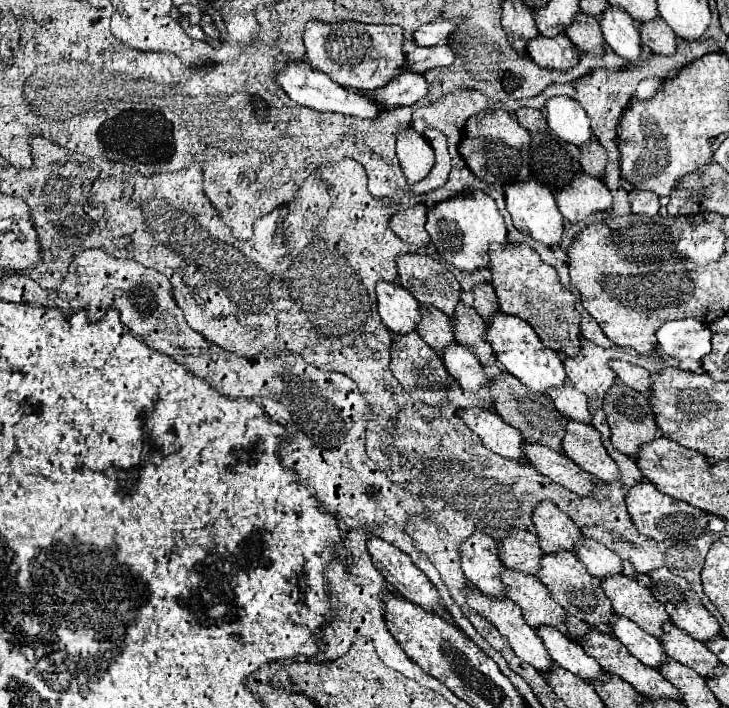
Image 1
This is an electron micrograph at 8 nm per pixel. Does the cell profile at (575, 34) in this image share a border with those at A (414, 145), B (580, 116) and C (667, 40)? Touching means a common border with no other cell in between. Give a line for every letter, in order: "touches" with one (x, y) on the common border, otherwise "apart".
A: apart
B: apart
C: apart

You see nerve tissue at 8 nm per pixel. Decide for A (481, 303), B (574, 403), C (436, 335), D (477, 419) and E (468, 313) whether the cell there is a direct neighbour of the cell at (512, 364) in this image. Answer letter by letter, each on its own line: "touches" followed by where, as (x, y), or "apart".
A: touches (492, 317)
B: touches (557, 388)
C: apart
D: apart
E: touches (488, 340)

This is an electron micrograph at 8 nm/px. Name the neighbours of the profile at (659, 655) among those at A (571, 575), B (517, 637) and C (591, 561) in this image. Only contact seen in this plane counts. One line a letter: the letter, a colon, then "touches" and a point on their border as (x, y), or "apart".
A: touches (611, 621)
B: apart
C: apart

